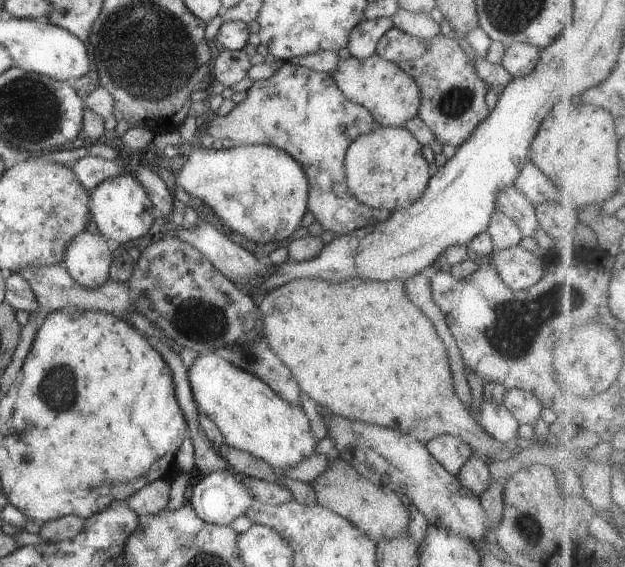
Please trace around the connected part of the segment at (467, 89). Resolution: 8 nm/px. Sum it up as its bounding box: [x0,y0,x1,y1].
[376,27,491,148]

